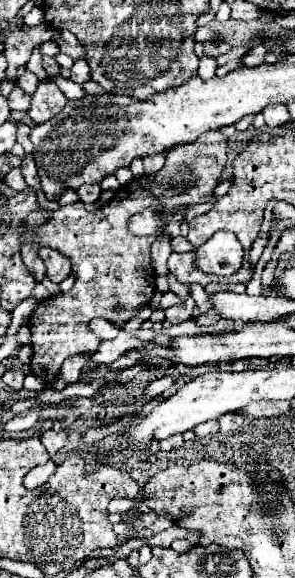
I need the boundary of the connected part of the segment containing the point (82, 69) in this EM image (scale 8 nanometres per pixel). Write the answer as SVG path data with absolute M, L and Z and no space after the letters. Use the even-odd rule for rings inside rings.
M80 59L80 61L74 63L74 67L72 67L72 77L70 77L70 79L72 79L74 83L78 83L78 85L84 85L84 83L90 81L90 67L88 67L86 59Z

